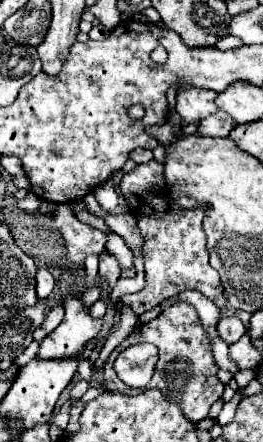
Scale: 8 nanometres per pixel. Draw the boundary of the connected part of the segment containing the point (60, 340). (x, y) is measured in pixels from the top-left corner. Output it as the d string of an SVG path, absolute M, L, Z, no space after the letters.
M79 296L65 300L65 318L63 322L39 344L39 360L63 360L77 358L87 344L99 334L103 320L89 316L89 310L83 308Z

